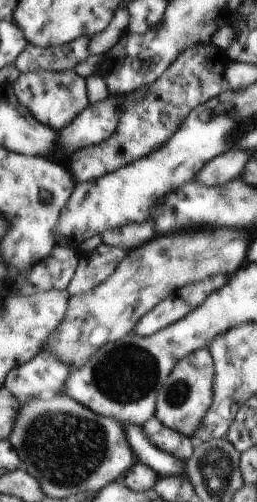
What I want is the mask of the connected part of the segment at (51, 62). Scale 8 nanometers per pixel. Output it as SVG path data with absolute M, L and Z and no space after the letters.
M82 37L73 44L42 48L32 43L22 51L16 62L20 73L34 71L69 71L84 59L88 59L89 38Z

